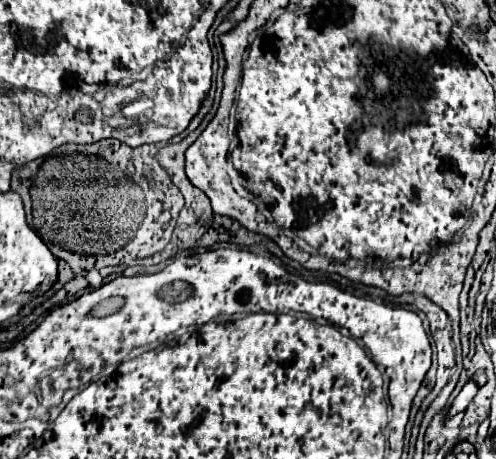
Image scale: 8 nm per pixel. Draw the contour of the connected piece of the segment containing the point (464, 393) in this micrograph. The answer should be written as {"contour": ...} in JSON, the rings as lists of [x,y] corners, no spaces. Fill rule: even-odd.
{"contour":[[[469,378],[469,380],[467,380],[467,384],[463,386],[463,390],[461,390],[461,392],[457,394],[457,398],[453,400],[451,410],[449,410],[447,418],[449,418],[449,416],[453,416],[453,414],[457,414],[457,412],[461,412],[461,410],[465,410],[465,408],[469,406],[469,402],[475,398],[477,390],[479,390],[479,384],[477,384],[473,378]]]}

